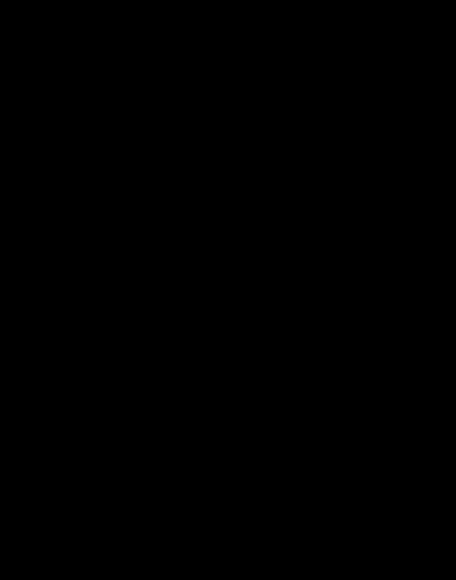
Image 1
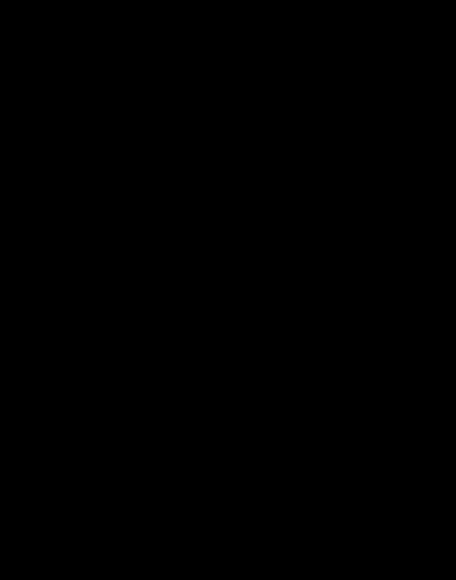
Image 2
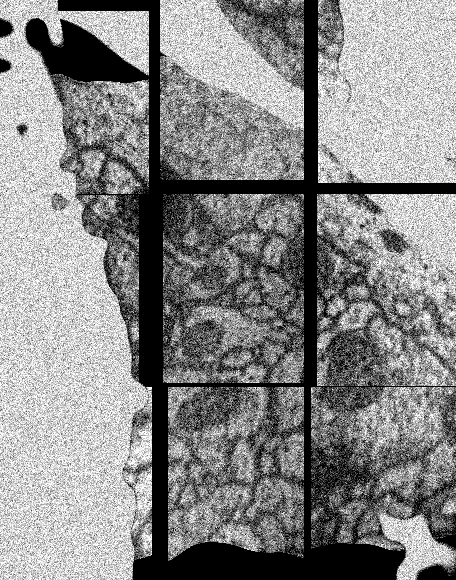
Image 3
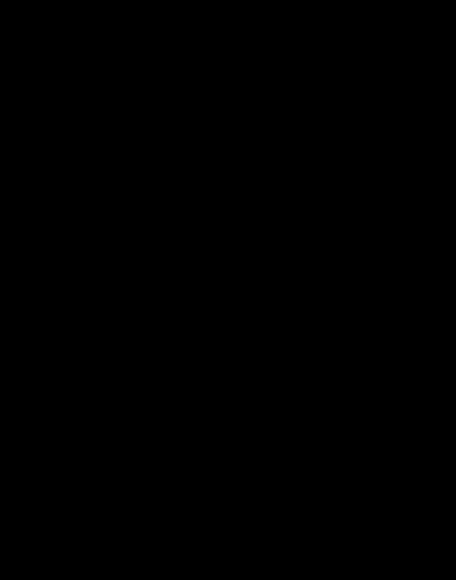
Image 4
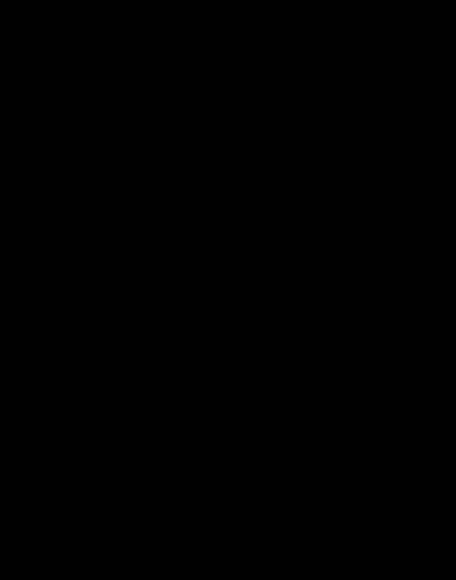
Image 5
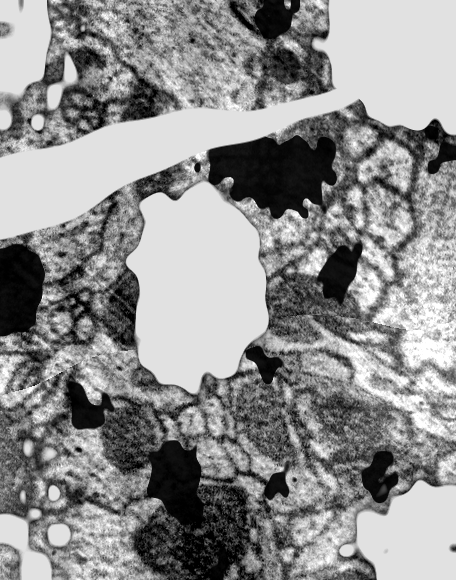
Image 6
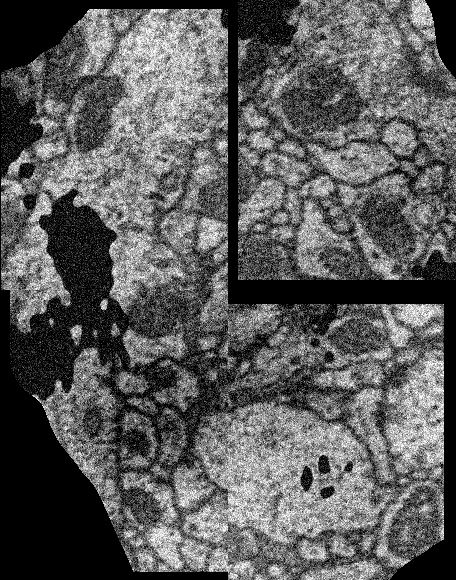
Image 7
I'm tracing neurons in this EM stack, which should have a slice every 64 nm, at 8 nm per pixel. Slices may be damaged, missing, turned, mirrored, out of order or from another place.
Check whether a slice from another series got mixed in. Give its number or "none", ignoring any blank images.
none

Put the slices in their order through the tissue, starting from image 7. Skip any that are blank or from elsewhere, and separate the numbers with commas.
7, 3, 6

